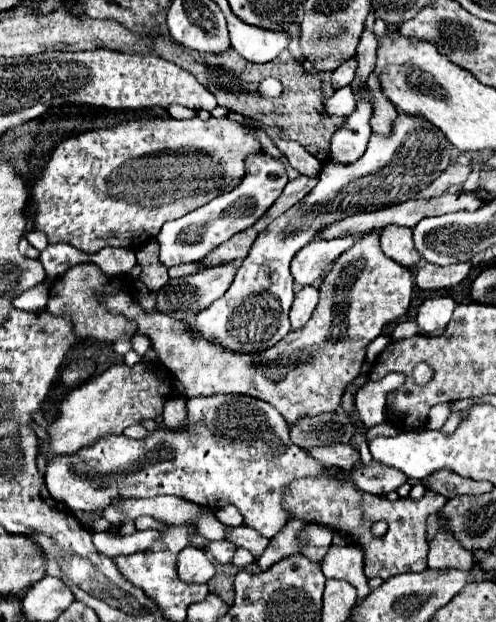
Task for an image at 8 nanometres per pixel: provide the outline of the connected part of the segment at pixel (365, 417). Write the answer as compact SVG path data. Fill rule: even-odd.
M394 372L388 374L382 380L366 382L364 386L360 386L360 390L354 396L354 404L356 404L356 410L362 418L362 422L368 428L386 420L386 416L384 416L386 396L388 396L390 390L396 390L398 386L402 386L405 380L406 376L404 374Z

